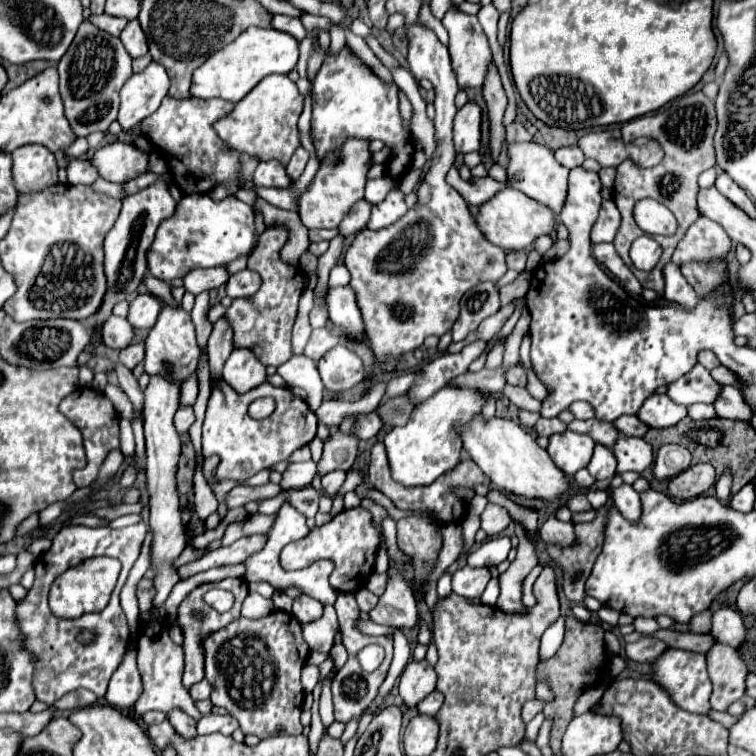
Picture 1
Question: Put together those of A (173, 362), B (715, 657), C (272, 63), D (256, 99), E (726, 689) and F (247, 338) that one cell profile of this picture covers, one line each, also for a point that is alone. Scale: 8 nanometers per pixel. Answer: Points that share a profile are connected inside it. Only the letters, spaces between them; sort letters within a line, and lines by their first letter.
A
B E
C
D
F

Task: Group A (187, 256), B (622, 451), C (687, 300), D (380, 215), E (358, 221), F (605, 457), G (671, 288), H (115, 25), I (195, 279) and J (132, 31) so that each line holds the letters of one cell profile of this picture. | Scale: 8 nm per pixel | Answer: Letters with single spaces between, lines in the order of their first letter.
A
B
C G
D
E
F
H
I
J

